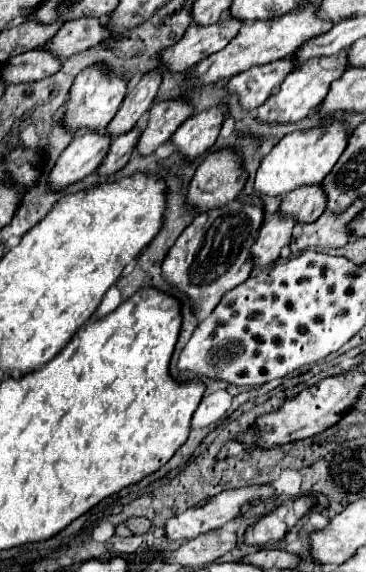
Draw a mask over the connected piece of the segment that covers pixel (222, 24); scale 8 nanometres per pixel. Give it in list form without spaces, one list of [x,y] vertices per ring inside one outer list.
[[[226,16],[218,24],[198,26],[192,24],[184,38],[162,52],[162,64],[174,72],[186,72],[200,60],[208,58],[210,54],[222,50],[244,26],[240,18]]]

